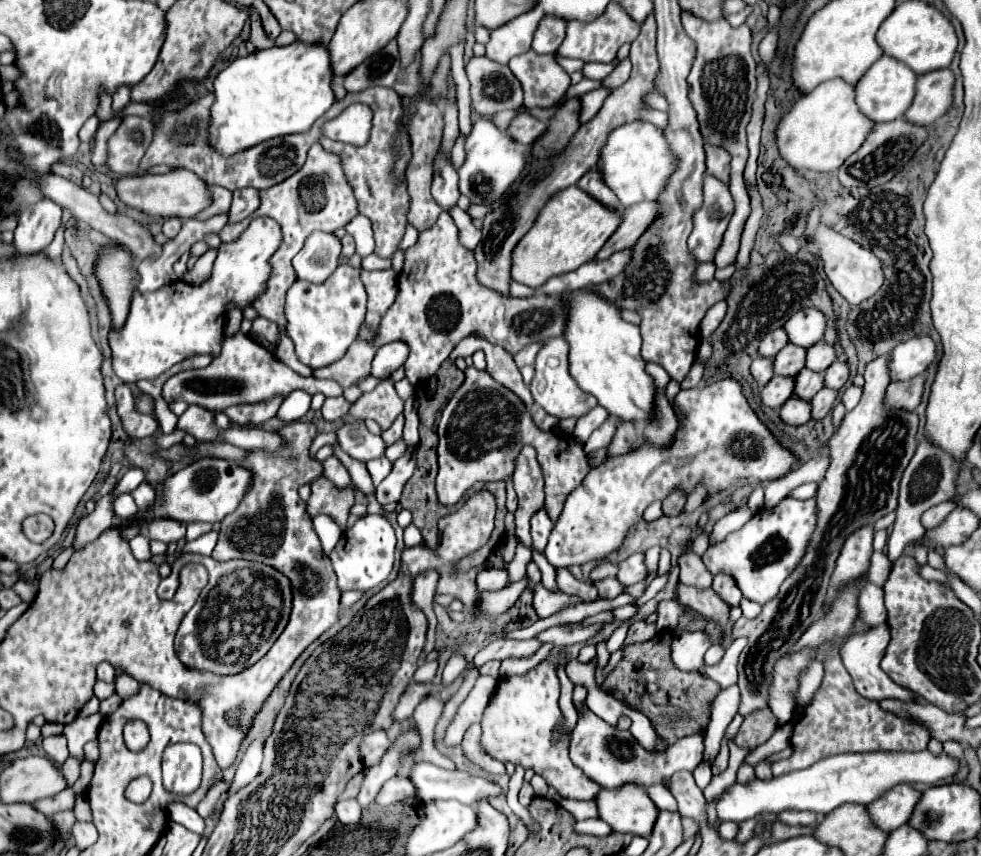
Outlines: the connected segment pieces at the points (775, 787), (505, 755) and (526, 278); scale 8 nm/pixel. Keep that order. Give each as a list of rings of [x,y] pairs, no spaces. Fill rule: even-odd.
[[[928,750],[924,752],[864,752],[864,754],[836,754],[836,756],[828,756],[820,762],[816,762],[814,766],[806,768],[806,770],[798,770],[798,772],[788,772],[782,776],[772,776],[770,780],[760,780],[754,778],[748,784],[738,784],[734,782],[732,786],[728,786],[716,800],[716,816],[720,822],[744,822],[762,814],[780,814],[784,810],[812,810],[816,814],[828,814],[832,812],[836,806],[852,802],[852,804],[868,804],[870,800],[878,798],[880,794],[884,794],[888,788],[892,788],[894,784],[926,784],[926,786],[934,786],[938,784],[942,778],[946,776],[954,776],[960,770],[960,762],[950,758],[948,754],[940,754],[934,756]]]
[[[544,660],[534,666],[524,676],[498,678],[494,696],[490,698],[484,716],[482,716],[482,748],[488,756],[522,766],[524,770],[532,768],[540,774],[562,798],[572,800],[594,800],[600,792],[600,786],[588,780],[568,758],[568,738],[570,732],[562,730],[562,736],[556,740],[554,730],[562,724],[564,716],[558,708],[560,682],[552,660]]]
[[[570,186],[562,192],[556,192],[538,214],[538,220],[534,222],[530,232],[526,232],[526,236],[522,236],[522,240],[514,248],[510,268],[512,280],[530,288],[538,288],[548,278],[570,272],[584,262],[590,262],[602,248],[602,244],[612,236],[614,228],[618,228],[618,224],[618,212],[612,212],[606,206],[598,204],[580,188]]]

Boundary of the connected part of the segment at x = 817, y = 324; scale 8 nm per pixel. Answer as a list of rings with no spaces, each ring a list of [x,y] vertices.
[[[802,308],[790,316],[784,330],[790,344],[810,348],[824,336],[824,314],[816,308]]]

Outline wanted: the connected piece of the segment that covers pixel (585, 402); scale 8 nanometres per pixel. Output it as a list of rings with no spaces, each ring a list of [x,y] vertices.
[[[558,336],[558,338],[548,338],[544,340],[538,356],[536,356],[536,366],[534,366],[534,380],[530,384],[530,392],[534,402],[544,408],[548,414],[558,416],[558,418],[570,418],[570,416],[584,416],[586,412],[590,412],[596,406],[594,396],[582,392],[578,388],[578,384],[574,384],[574,378],[570,376],[568,370],[568,344],[566,338]]]

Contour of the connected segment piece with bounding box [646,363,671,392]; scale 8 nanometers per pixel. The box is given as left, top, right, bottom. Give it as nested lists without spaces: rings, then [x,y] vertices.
[[[647,363],[646,372],[654,378],[654,382],[659,391],[665,392],[665,388],[671,380],[667,372],[658,364]]]

